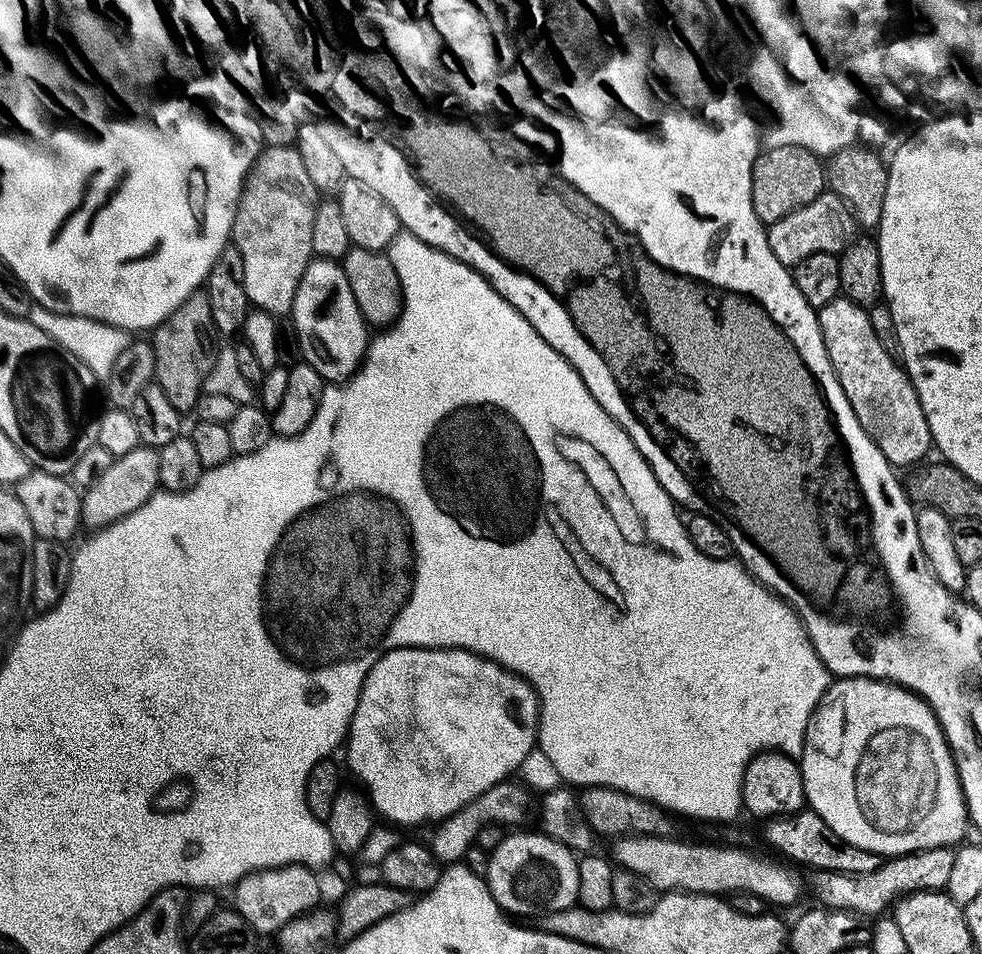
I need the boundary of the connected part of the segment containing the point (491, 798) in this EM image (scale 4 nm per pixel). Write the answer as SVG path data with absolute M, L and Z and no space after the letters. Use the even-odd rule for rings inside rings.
M512 778L502 780L494 786L490 786L490 790L486 790L480 796L475 796L470 803L459 808L452 816L447 816L445 820L439 821L435 825L436 833L433 834L432 840L430 839L431 850L441 865L455 865L467 854L468 847L471 849L475 845L476 835L487 824L501 826L509 826L508 824L516 824L512 826L523 825L520 823L527 818L528 811L531 808L533 811L534 796L524 784Z

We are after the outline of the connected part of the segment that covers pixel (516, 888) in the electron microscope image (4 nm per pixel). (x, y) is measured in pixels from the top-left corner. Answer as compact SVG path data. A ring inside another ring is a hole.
M516 830L513 834L505 835L503 842L500 843L494 849L491 849L490 855L492 856L488 860L488 872L486 871L486 879L488 882L488 888L492 892L492 897L500 903L501 908L504 909L505 913L513 914L517 912L520 916L533 916L533 918L539 918L546 912L557 912L558 910L566 910L567 908L573 907L576 904L576 895L578 894L578 866L576 865L578 856L577 853L573 852L572 849L562 846L562 842L558 842L554 838L544 835L539 830L533 830L533 832L520 832L524 830Z

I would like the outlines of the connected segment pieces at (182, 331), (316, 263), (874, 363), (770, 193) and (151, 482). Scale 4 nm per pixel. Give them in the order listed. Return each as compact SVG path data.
M207 291L191 292L166 319L151 329L150 343L154 350L154 380L162 390L166 390L166 398L181 414L199 405L204 392L204 383L212 369L214 351L212 352L212 315L210 314L210 298Z
M316 258L308 265L306 274L302 274L302 282L298 282L298 294L294 294L290 323L296 328L303 363L314 366L325 382L352 379L368 355L370 325L362 318L362 310L358 310L358 302L354 302L354 290L350 290L350 282L346 282L343 267L337 261Z
M839 295L818 309L818 315L830 366L862 430L866 430L888 463L897 469L903 470L907 464L919 465L928 448L930 452L933 447L930 426L926 414L922 414L922 402L918 402L912 379L904 371L901 361L878 342L878 334L874 334L874 326L870 326L868 308Z
M778 146L757 156L752 167L752 182L754 214L767 226L814 202L825 191L826 168L821 157L802 146Z
M138 447L130 454L115 457L93 484L85 487L80 501L80 519L89 529L99 530L120 520L126 514L141 508L161 487L158 474L158 451L155 448Z

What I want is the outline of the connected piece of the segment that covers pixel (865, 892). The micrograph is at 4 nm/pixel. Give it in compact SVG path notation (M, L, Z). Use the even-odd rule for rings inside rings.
M927 848L921 852L905 852L902 856L885 859L878 870L870 874L842 874L841 872L816 872L812 884L816 887L816 896L826 908L841 908L857 912L869 918L879 917L893 907L894 901L901 894L909 892L938 892L947 889L950 873L954 867L954 851L952 848Z

